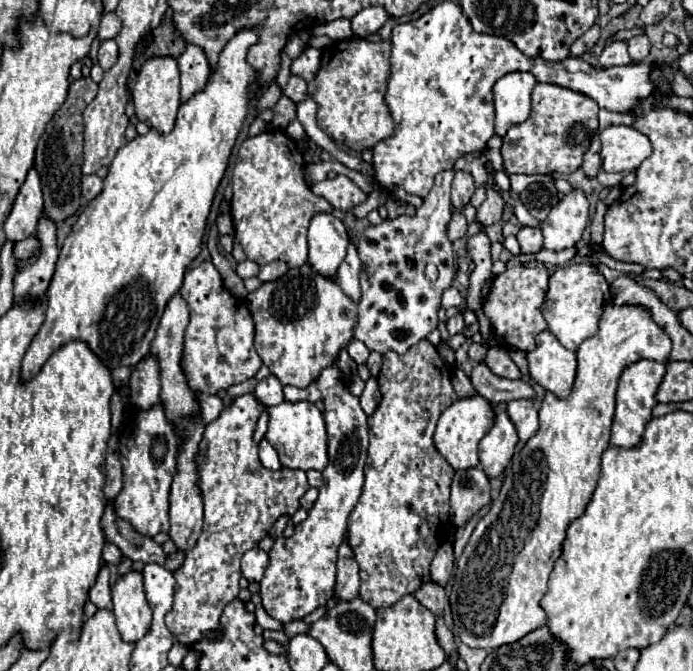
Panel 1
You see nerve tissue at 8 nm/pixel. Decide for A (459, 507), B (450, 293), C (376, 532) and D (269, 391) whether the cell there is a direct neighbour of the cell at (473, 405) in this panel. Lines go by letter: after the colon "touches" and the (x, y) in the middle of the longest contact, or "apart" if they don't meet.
A: touches (467, 468)
B: apart
C: touches (433, 436)
D: apart

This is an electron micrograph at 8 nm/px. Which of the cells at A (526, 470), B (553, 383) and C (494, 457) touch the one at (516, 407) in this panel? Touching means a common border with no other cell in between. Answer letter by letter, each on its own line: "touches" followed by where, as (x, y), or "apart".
A: touches (538, 424)
B: apart
C: touches (511, 421)

